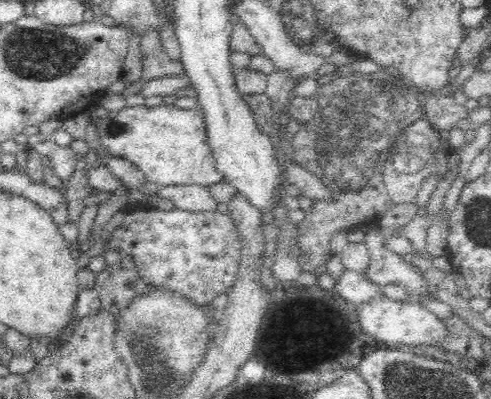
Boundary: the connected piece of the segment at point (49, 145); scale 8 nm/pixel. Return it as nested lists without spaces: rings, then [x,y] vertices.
[[[44,140],[46,144],[34,144],[32,148],[40,154],[40,156],[48,156],[54,168],[54,174],[62,180],[62,182],[70,182],[70,178],[74,176],[74,170],[78,166],[78,154],[70,150],[70,146],[58,146],[56,142]]]

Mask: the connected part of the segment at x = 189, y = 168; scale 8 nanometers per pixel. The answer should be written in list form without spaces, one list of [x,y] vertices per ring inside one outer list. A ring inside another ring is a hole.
[[[160,104],[160,106],[124,106],[120,110],[108,110],[102,112],[96,118],[96,132],[100,138],[102,148],[108,152],[110,158],[120,158],[126,162],[132,162],[136,168],[140,168],[150,182],[156,182],[160,186],[172,186],[172,184],[204,184],[212,186],[220,178],[220,170],[216,168],[216,158],[212,156],[208,138],[206,138],[206,126],[204,118],[198,114],[198,108],[178,108],[176,104]]]

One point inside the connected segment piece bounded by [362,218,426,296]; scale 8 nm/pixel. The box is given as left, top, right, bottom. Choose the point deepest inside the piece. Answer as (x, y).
(385, 267)

